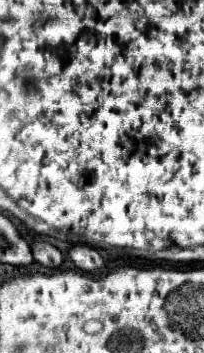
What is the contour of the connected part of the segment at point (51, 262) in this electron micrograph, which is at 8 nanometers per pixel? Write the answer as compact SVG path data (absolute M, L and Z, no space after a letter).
M33 241L31 243L31 253L35 257L35 261L39 261L41 265L45 267L59 267L61 261L63 261L63 255L57 247L53 247L51 243L47 241Z

